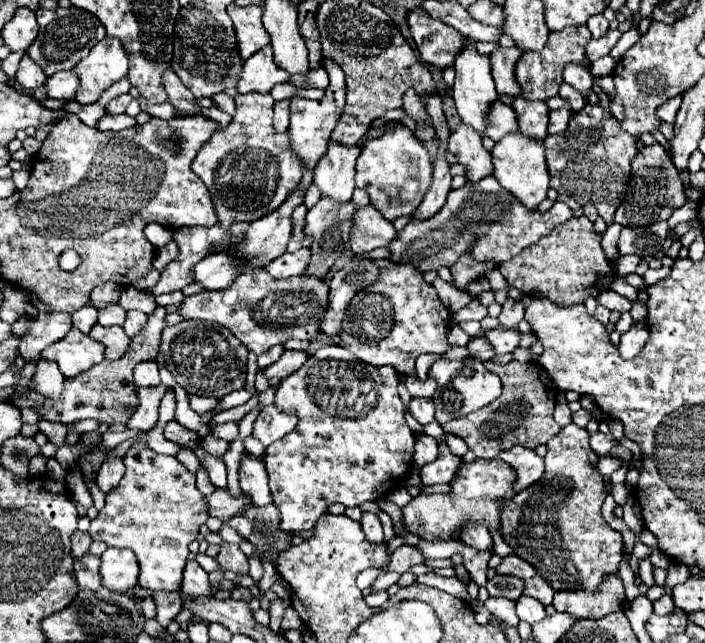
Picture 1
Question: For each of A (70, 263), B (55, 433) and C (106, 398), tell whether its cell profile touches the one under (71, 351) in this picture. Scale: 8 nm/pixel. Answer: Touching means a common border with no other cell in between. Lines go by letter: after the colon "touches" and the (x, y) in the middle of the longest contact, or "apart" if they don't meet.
A: apart
B: apart
C: touches (85, 371)

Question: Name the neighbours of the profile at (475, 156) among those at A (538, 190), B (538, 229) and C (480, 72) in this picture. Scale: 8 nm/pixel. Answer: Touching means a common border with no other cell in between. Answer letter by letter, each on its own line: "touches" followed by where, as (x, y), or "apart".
A: touches (492, 163)
B: touches (479, 179)
C: touches (473, 128)

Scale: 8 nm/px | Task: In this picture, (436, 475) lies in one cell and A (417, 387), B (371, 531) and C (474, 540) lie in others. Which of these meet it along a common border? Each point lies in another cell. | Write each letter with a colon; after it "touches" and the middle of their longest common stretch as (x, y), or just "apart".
A: apart
B: apart
C: apart

